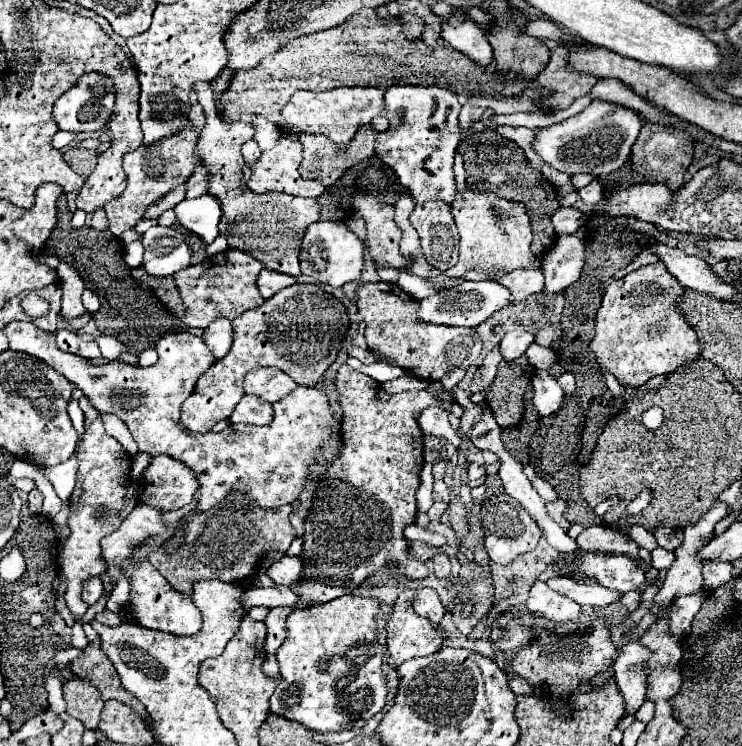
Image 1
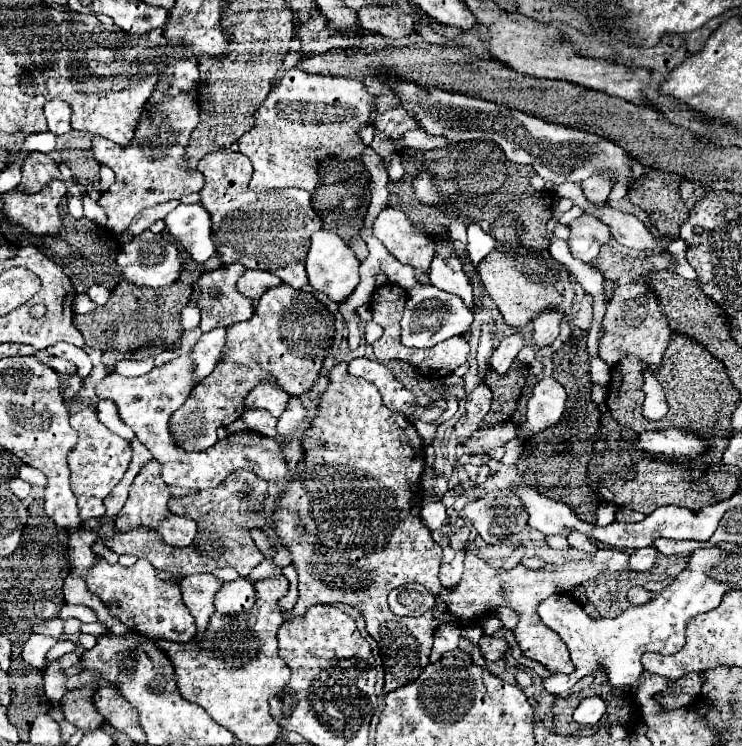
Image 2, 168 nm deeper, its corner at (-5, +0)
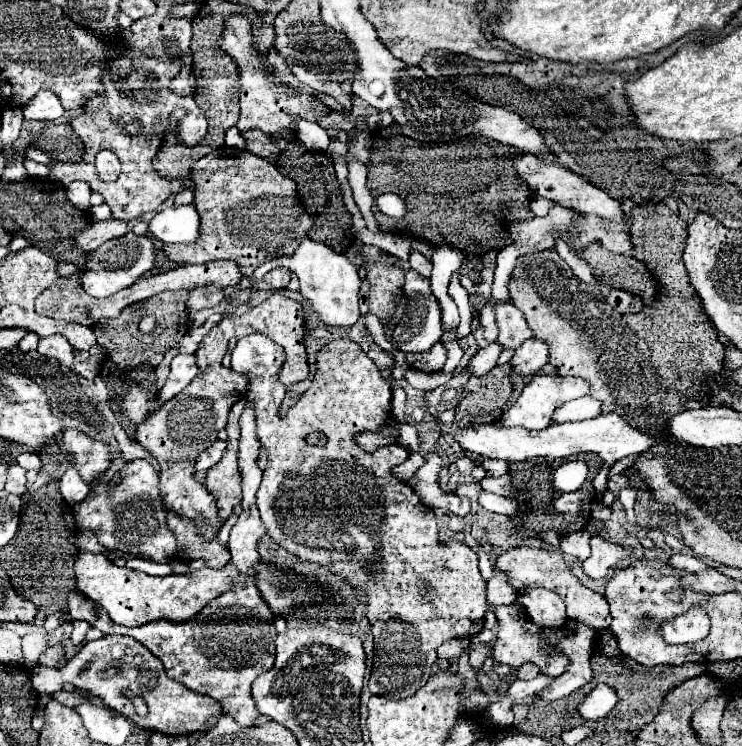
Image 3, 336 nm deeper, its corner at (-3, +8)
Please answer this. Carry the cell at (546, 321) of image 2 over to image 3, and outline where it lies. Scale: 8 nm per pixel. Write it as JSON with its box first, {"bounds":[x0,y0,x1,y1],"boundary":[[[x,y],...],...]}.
{"bounds":[509,338,549,376],"boundary":[[[531,338],[523,346],[519,346],[513,358],[509,360],[513,372],[519,376],[535,376],[547,362],[549,362],[547,344],[537,338]]]}

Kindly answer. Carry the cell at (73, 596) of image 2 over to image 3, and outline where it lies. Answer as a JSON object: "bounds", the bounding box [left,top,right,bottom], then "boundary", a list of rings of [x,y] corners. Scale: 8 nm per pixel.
{"bounds":[69,404,277,726],"boundary":[[[251,404],[245,406],[239,424],[241,424],[239,470],[243,474],[243,480],[241,480],[241,484],[243,484],[243,500],[241,500],[243,512],[239,514],[235,526],[231,528],[231,538],[229,538],[229,552],[231,552],[229,564],[239,570],[239,578],[237,578],[237,582],[233,582],[231,592],[219,594],[213,602],[209,602],[209,606],[205,606],[199,612],[199,616],[189,618],[187,622],[157,620],[157,622],[151,622],[151,624],[145,624],[145,626],[137,626],[137,628],[123,628],[123,626],[117,626],[105,614],[105,610],[99,604],[95,604],[93,600],[85,598],[81,592],[71,592],[69,594],[69,614],[75,620],[89,622],[93,628],[99,628],[103,634],[125,634],[125,636],[131,636],[131,638],[139,640],[147,650],[151,650],[151,654],[155,654],[163,662],[165,672],[167,672],[169,678],[185,684],[193,692],[207,694],[207,696],[219,700],[221,706],[225,708],[225,712],[231,714],[237,720],[237,724],[241,724],[241,726],[255,726],[257,724],[257,718],[259,718],[259,712],[257,712],[257,708],[253,704],[253,698],[251,698],[251,682],[259,674],[271,670],[271,666],[275,662],[275,636],[277,636],[277,630],[273,626],[273,614],[271,614],[269,606],[265,604],[265,600],[261,600],[259,590],[253,584],[253,578],[255,578],[253,564],[259,560],[257,542],[265,534],[265,526],[263,526],[263,522],[259,518],[259,510],[257,510],[257,504],[255,504],[255,494],[259,490],[259,484],[261,484],[261,478],[263,478],[263,470],[257,466],[257,456],[259,456],[259,450],[261,450],[261,442],[259,442],[259,438],[255,434],[255,412],[253,412]]]}

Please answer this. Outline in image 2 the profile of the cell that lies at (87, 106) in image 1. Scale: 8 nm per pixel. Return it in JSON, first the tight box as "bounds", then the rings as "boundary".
{"bounds":[43,100,73,136],"boundary":[[[51,100],[43,106],[45,110],[45,116],[47,116],[47,124],[49,124],[49,130],[57,136],[63,136],[63,134],[69,134],[73,128],[71,128],[71,106],[63,100]]]}

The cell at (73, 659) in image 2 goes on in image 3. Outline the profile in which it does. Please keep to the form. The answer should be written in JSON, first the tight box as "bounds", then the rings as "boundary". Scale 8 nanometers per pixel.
{"bounds":[39,644,61,668],"boundary":[[[57,644],[57,646],[51,646],[51,648],[47,648],[47,650],[41,654],[41,658],[39,658],[39,664],[41,664],[41,666],[49,666],[49,668],[53,668],[53,666],[57,664],[59,656],[61,656],[61,644]]]}

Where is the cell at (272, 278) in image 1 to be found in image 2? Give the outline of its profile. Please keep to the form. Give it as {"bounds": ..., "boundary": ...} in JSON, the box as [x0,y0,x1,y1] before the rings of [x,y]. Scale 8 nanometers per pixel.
{"bounds":[237,270,279,300],"boundary":[[[247,270],[239,282],[237,282],[237,290],[251,298],[251,300],[259,300],[261,294],[269,288],[269,286],[279,286],[279,278],[269,274],[269,272],[259,272],[259,270]]]}

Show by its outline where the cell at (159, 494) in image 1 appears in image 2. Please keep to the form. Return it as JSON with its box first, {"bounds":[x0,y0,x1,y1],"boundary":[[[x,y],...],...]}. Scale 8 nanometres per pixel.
{"bounds":[115,460,197,546],"boundary":[[[151,460],[149,464],[145,464],[141,468],[137,478],[133,480],[131,490],[129,490],[129,498],[127,498],[123,510],[119,512],[119,516],[115,518],[115,528],[121,530],[121,532],[129,532],[129,530],[135,530],[139,526],[151,526],[151,528],[161,532],[165,544],[169,544],[169,546],[189,546],[193,542],[195,534],[197,534],[197,526],[195,526],[193,520],[175,516],[169,510],[171,498],[173,498],[171,488],[161,478],[161,464]]]}

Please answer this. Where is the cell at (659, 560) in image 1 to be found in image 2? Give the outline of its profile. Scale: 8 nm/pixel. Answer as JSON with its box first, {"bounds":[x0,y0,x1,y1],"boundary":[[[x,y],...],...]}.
{"bounds":[629,546,659,572],"boundary":[[[655,546],[635,550],[635,552],[631,552],[631,564],[629,564],[629,568],[637,570],[637,572],[647,572],[647,570],[651,570],[655,566],[657,554],[659,554],[659,550]]]}

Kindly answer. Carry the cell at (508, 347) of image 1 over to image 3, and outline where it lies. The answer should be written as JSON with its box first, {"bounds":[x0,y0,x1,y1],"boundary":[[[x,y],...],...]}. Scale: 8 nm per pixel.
{"bounds":[469,342,503,376],"boundary":[[[499,342],[479,348],[479,352],[469,360],[469,372],[475,376],[485,376],[487,372],[491,372],[491,368],[497,364],[501,350],[503,348],[499,346]]]}

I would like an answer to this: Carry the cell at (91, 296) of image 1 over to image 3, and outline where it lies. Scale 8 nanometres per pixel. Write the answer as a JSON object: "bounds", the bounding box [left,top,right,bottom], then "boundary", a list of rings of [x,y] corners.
{"bounds":[81,232,155,298],"boundary":[[[127,232],[121,238],[115,238],[111,242],[105,242],[97,250],[91,252],[85,270],[81,274],[81,288],[95,298],[107,298],[127,286],[131,286],[137,278],[141,278],[145,272],[153,268],[153,256],[155,246],[153,240],[147,236],[135,236],[133,232]]]}

